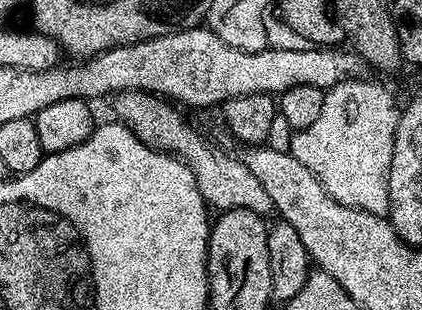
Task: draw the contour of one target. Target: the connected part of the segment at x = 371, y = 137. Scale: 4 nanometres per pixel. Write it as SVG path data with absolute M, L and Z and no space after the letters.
M354 77L345 79L339 85L325 91L323 113L311 125L302 131L293 131L293 140L287 144L287 150L301 164L307 165L315 177L339 201L348 207L366 211L372 215L385 215L389 209L389 174L391 173L391 153L395 149L395 129L399 103L393 100L393 95L381 83L372 83L369 77Z

